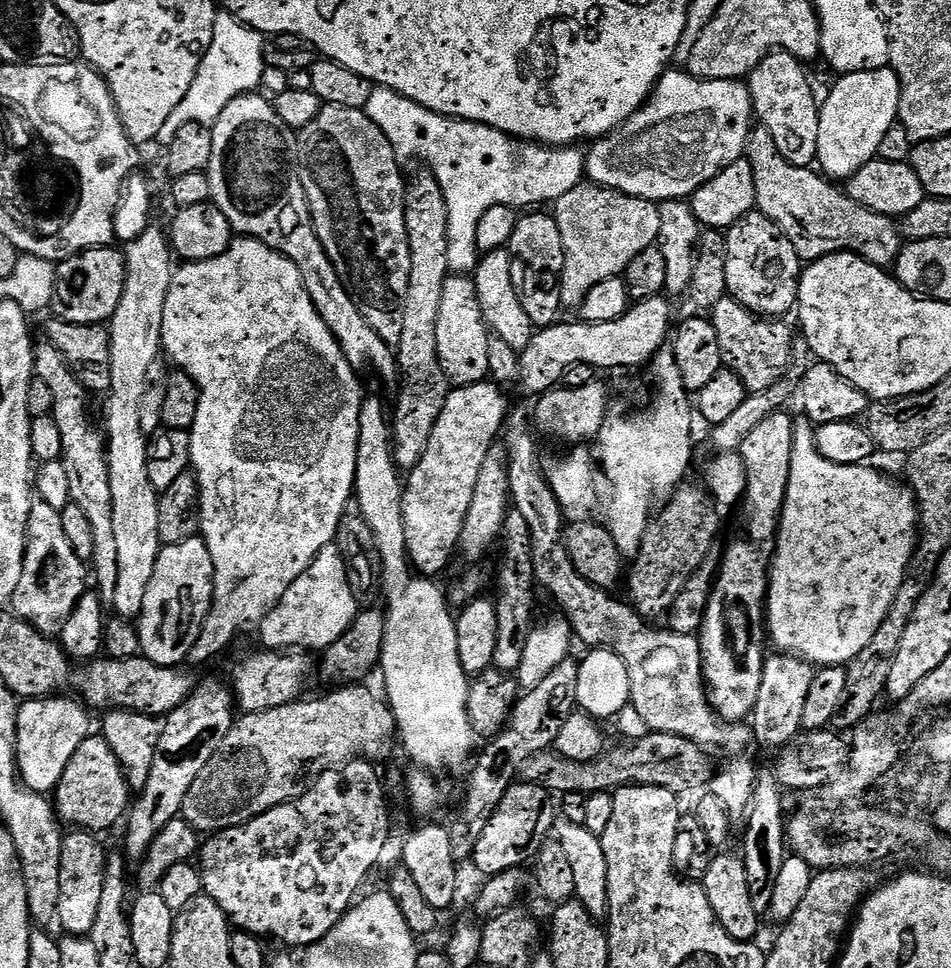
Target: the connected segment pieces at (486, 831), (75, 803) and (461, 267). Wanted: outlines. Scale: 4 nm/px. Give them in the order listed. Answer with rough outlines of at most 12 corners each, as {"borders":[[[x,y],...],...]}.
{"borders":[[[516,782],[479,833],[485,877],[519,869],[553,835],[556,804]],[[103,738],[72,755],[54,807],[99,834],[125,819],[121,761]],[[377,87],[366,109],[429,164],[449,266],[475,273],[479,222],[579,187],[576,146],[521,142]]]}

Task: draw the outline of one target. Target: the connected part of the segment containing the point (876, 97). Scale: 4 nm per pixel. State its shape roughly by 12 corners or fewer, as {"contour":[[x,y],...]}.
{"contour":[[895,69],[845,73],[821,103],[817,163],[834,182],[897,125]]}

